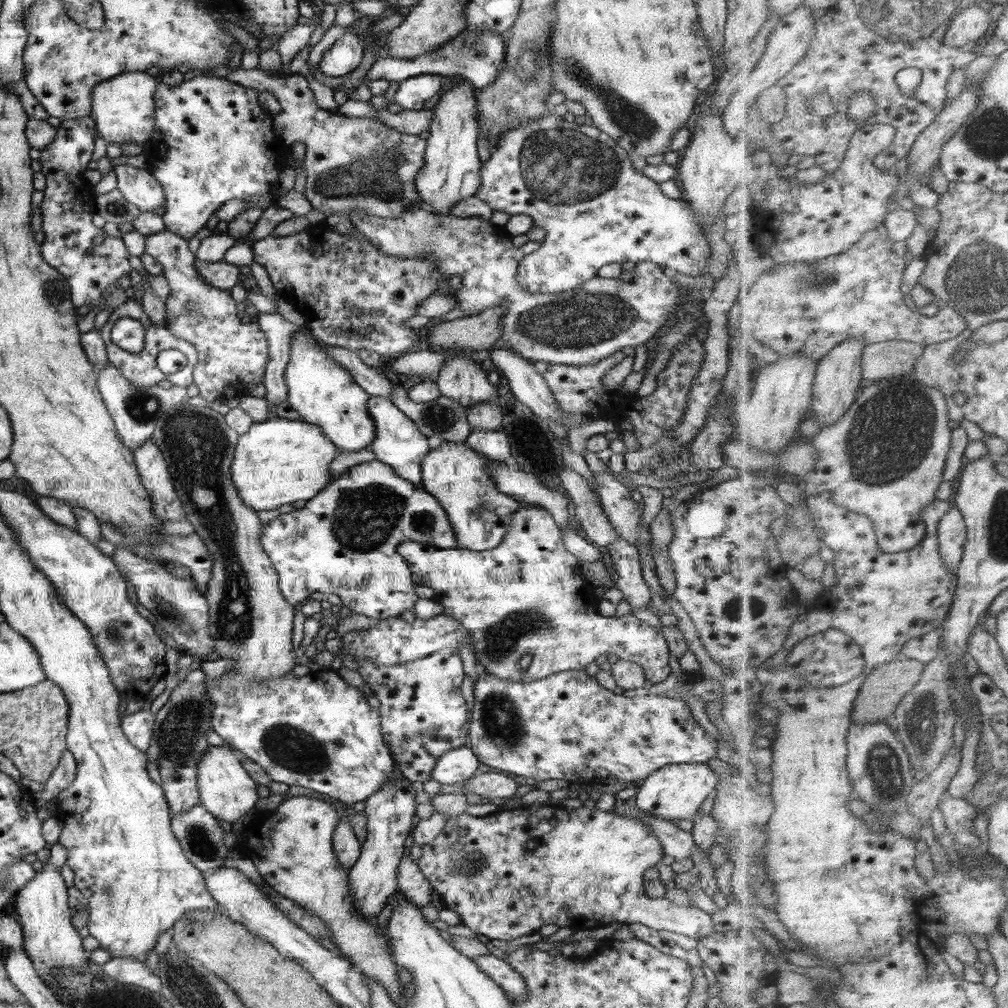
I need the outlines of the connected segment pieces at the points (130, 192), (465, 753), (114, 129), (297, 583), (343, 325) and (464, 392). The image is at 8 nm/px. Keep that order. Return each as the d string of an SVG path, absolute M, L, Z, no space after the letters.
M118 164L113 167L117 189L124 199L142 212L161 213L164 210L164 188L150 169Z
M466 745L445 752L432 769L431 779L441 784L458 784L478 772L479 758Z
M128 72L96 85L92 89L92 109L90 117L95 120L100 137L110 145L123 142L135 143L144 147L152 137L155 126L154 93L158 87L157 79L144 72Z
M378 459L370 462L363 462L357 464L345 472L340 478L332 480L331 483L320 491L314 498L306 501L306 504L301 509L295 509L291 513L279 514L274 520L266 522L260 537L260 546L262 550L268 554L268 558L272 560L273 568L278 574L278 584L281 594L284 599L290 604L296 606L300 602L306 602L310 599L310 594L314 592L322 592L324 595L335 594L340 597L342 604L350 609L355 614L364 615L370 619L384 620L386 618L400 617L404 611L413 610L416 601L418 601L418 594L414 591L416 584L412 580L412 572L403 556L398 554L398 548L402 542L419 542L422 545L434 547L441 550L449 550L458 548L454 529L451 527L452 523L449 521L446 511L439 505L436 497L433 497L423 487L412 484L408 479L401 477L395 473L395 470L388 466L388 464L380 462Z
M325 221L318 223L317 225L308 226L302 231L287 236L267 236L259 241L253 241L251 247L254 251L254 262L258 262L258 264L261 264L267 270L270 280L273 282L274 290L276 290L278 296L280 296L282 300L288 302L288 304L292 304L292 306L304 316L305 325L311 330L312 336L315 336L316 340L320 343L344 348L356 354L358 354L358 351L360 350L370 350L376 352L380 356L390 358L396 358L396 356L401 357L406 353L417 352L425 347L423 339L424 334L421 334L419 329L405 326L404 323L409 318L412 318L412 316L415 316L419 304L427 300L429 296L434 295L435 292L437 292L437 288L439 288L441 274L437 264L432 259L427 259L426 257L396 258L389 254L384 254L362 233L350 238L336 231L336 229L326 224Z
M456 350L450 351L448 354L453 355L444 363L444 366L441 366L435 380L441 394L457 400L462 406L465 406L466 410L476 403L485 403L486 401L498 405L498 391L495 385L488 381L488 372L482 369L482 365L474 361L468 353Z

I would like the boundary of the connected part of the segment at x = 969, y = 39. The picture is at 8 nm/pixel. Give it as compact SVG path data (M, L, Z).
M979 5L971 6L953 22L953 27L948 31L944 39L948 46L966 46L969 43L977 43L986 32L991 32L991 10L985 10Z

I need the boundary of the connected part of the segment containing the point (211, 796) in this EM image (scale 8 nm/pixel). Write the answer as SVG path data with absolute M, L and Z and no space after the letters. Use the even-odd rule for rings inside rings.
M210 745L202 755L202 758L197 762L197 789L199 792L199 804L202 805L210 814L213 814L217 819L226 820L229 823L239 820L242 817L246 817L246 821L248 820L248 815L245 815L248 811L254 810L254 806L256 801L258 800L258 792L256 791L256 784L255 780L252 780L252 777L248 774L248 771L242 766L240 762L239 756L236 754L236 749L231 747L230 745L223 745L223 746L213 746Z

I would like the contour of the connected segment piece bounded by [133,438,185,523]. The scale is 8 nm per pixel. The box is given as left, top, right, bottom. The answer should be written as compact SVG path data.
M150 438L133 452L133 458L141 481L151 494L155 517L162 523L185 517L167 462L156 443Z

